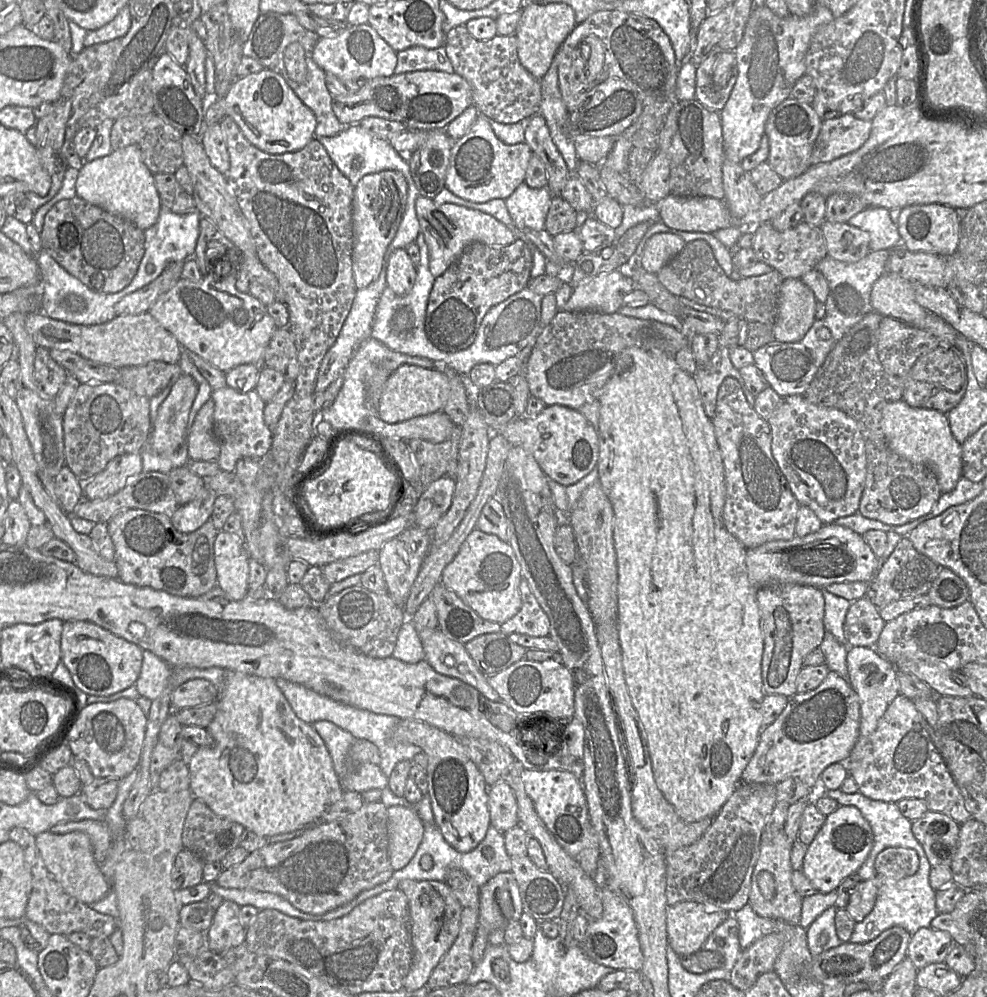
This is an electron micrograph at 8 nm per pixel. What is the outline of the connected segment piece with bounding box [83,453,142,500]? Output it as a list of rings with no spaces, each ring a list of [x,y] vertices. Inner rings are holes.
[[[129,453],[112,459],[105,469],[84,483],[84,499],[100,499],[121,490],[133,477],[142,472],[140,453]]]

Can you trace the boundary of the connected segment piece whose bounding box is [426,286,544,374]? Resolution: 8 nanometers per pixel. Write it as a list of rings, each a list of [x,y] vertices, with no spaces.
[[[527,286],[488,310],[478,327],[474,341],[468,347],[455,352],[447,351],[432,344],[429,338],[426,346],[450,355],[450,363],[446,364],[459,374],[468,374],[472,367],[479,363],[497,365],[506,358],[515,356],[530,342],[535,342],[544,327],[540,319],[541,299],[541,295]]]

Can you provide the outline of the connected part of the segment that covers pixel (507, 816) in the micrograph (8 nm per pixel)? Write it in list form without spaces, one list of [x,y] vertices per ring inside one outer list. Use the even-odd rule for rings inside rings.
[[[500,779],[488,788],[488,807],[491,826],[505,833],[519,825],[518,804],[507,779]]]

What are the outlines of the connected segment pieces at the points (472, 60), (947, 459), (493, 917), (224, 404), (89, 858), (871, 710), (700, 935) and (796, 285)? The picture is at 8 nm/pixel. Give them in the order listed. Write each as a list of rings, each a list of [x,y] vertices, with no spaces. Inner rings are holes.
[[[458,25],[445,35],[444,47],[454,68],[454,73],[463,77],[471,88],[472,101],[480,113],[501,123],[516,123],[539,112],[541,103],[541,80],[532,76],[520,63],[515,34],[495,35],[489,40],[477,40],[465,25]]]
[[[898,400],[885,404],[881,411],[881,428],[889,449],[900,457],[930,467],[942,493],[951,492],[962,477],[962,446],[952,435],[945,413],[909,406]]]
[[[512,872],[498,873],[479,889],[479,918],[472,944],[472,962],[478,964],[489,945],[489,935],[494,930],[505,930],[512,922],[519,921],[523,906],[517,881]]]
[[[229,386],[212,391],[214,401],[214,433],[220,444],[217,464],[226,472],[234,472],[238,460],[245,457],[260,459],[268,453],[272,430],[264,422],[265,402],[255,389],[239,393]]]
[[[45,831],[35,836],[35,844],[49,873],[70,896],[88,905],[100,901],[110,891],[110,884],[94,858],[92,842],[84,832],[73,831],[66,834],[55,834]]]
[[[852,646],[848,648],[847,653],[847,668],[848,668],[848,683],[856,692],[860,702],[860,728],[859,728],[859,736],[858,739],[845,762],[837,762],[837,763],[845,763],[846,768],[848,768],[849,764],[858,760],[865,748],[865,745],[871,736],[871,734],[877,728],[877,725],[884,715],[889,704],[895,699],[897,695],[900,694],[897,676],[896,676],[896,668],[894,665],[887,660],[884,656],[882,656],[874,647],[863,647],[863,646]]]
[[[695,901],[667,905],[668,945],[679,955],[692,955],[702,949],[710,934],[732,913],[709,908]]]
[[[801,279],[783,281],[778,295],[778,311],[772,327],[775,340],[799,342],[815,321],[816,298]]]

